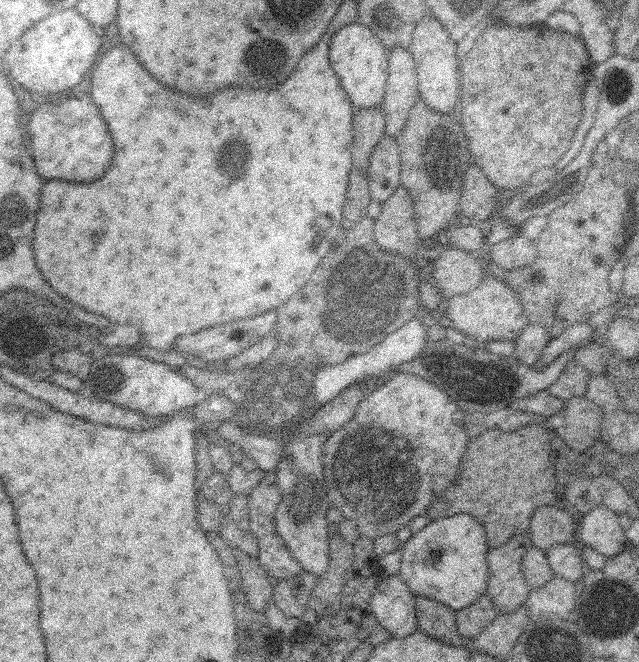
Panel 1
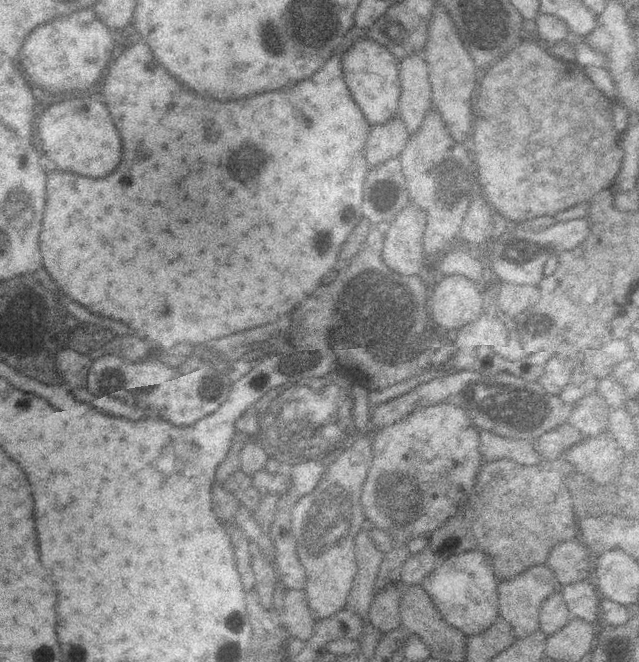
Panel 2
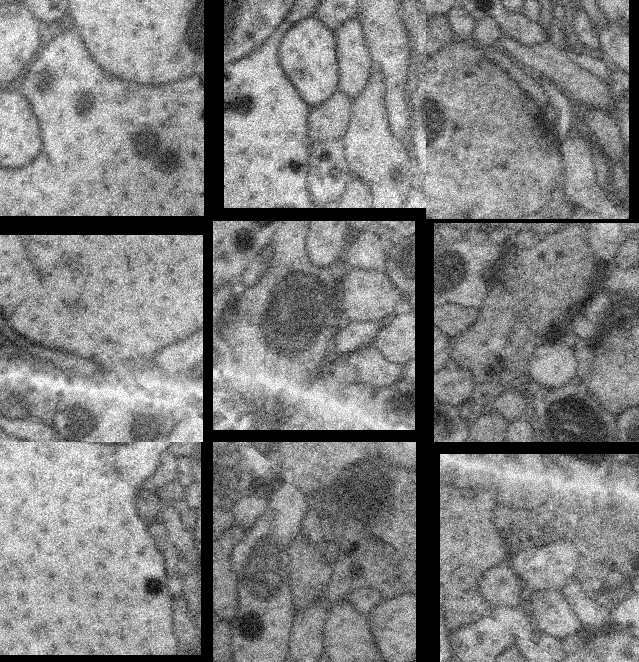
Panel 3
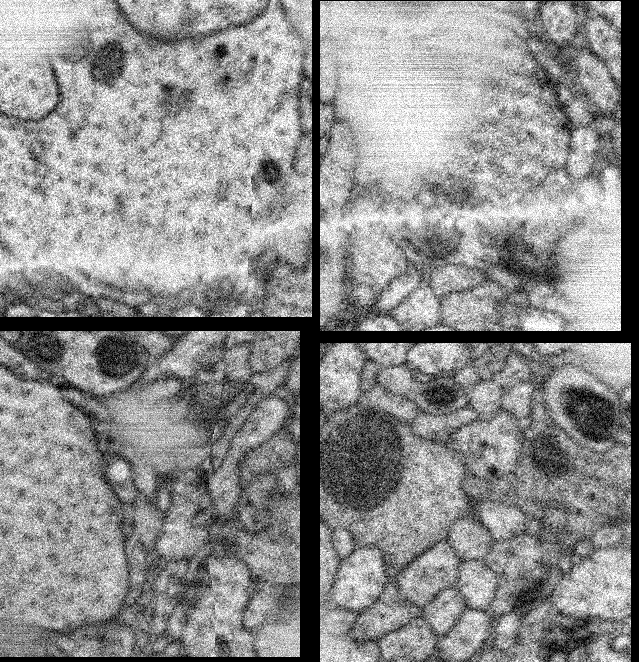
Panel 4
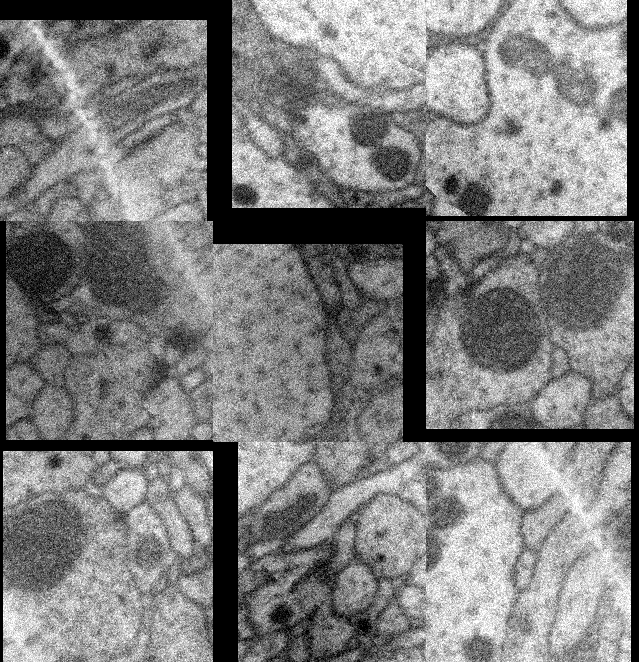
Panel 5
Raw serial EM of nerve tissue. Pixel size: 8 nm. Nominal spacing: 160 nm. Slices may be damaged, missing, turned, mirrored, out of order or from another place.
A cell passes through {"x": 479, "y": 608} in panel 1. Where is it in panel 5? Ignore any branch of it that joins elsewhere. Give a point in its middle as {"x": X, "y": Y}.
{"x": 606, "y": 421}

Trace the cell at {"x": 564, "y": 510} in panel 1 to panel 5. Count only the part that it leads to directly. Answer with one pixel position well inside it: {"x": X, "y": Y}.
{"x": 51, "y": 362}

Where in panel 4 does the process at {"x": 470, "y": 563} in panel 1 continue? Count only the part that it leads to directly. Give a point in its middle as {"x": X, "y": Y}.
{"x": 363, "y": 578}

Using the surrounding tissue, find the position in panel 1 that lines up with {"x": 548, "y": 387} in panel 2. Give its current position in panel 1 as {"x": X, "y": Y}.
{"x": 515, "y": 347}

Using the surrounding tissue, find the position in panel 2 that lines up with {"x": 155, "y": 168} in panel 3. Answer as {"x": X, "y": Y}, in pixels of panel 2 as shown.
{"x": 226, "y": 162}

